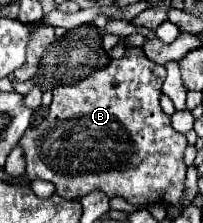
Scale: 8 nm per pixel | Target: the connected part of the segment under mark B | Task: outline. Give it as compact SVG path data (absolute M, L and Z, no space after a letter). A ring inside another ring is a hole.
M127 47L121 59L113 59L107 67L93 71L89 77L71 85L55 87L47 117L37 127L27 129L19 139L27 181L51 181L57 187L57 195L63 199L77 199L99 189L109 199L123 197L135 205L165 201L177 207L185 187L187 167L183 163L183 151L187 139L171 127L171 117L161 111L159 97L165 75L165 67L149 61L139 47Z

